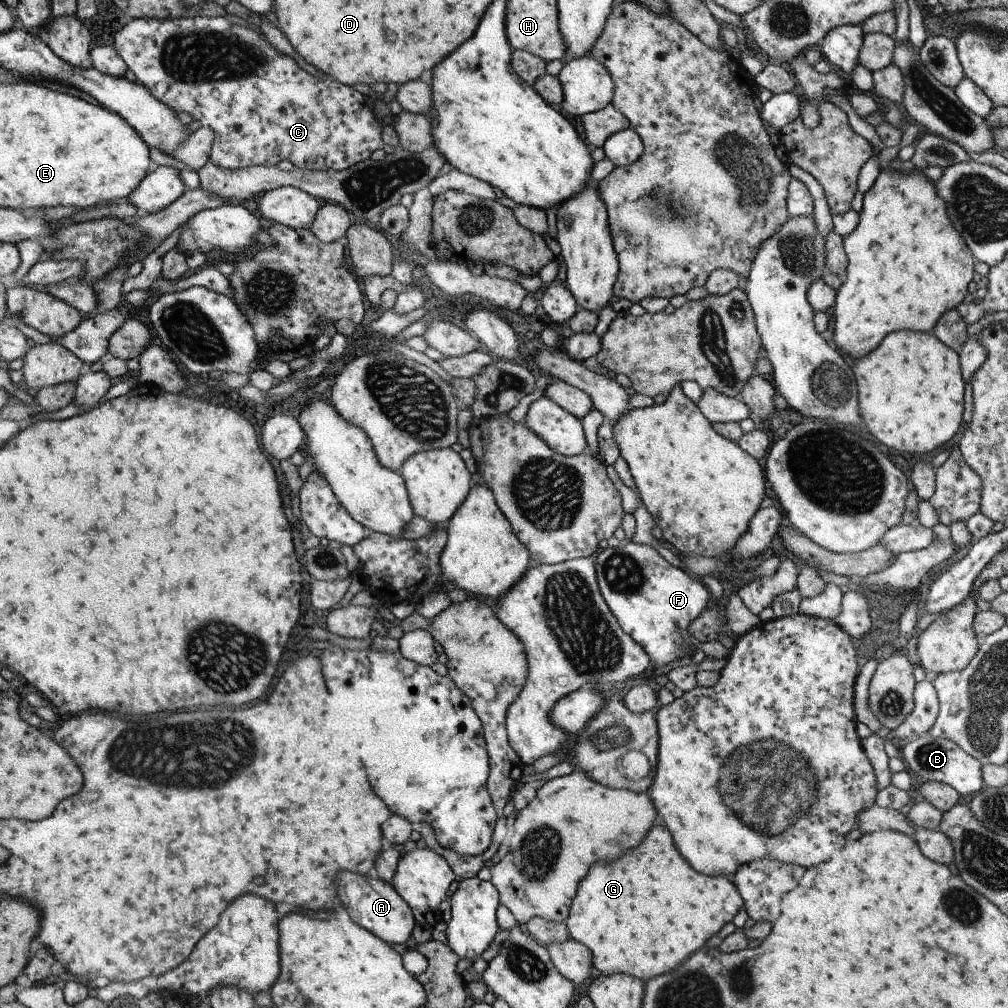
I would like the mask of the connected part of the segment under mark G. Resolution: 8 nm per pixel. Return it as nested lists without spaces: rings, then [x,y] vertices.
[[[658,821],[649,828],[640,844],[620,854],[616,860],[594,863],[578,885],[565,923],[570,938],[590,949],[593,968],[599,974],[624,973],[647,981],[673,971],[692,952],[700,950],[708,938],[718,934],[724,924],[732,922],[745,905],[732,876],[704,876],[686,864],[674,844],[668,827]]]

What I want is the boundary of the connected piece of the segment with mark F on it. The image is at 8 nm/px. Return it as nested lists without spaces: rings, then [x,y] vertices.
[[[630,539],[618,548],[607,547],[599,550],[593,559],[601,595],[617,618],[622,630],[646,651],[650,662],[663,666],[672,660],[692,655],[692,650],[697,644],[690,636],[689,626],[708,606],[708,600],[710,600],[708,589],[702,582],[668,563],[651,545],[641,545]]]

